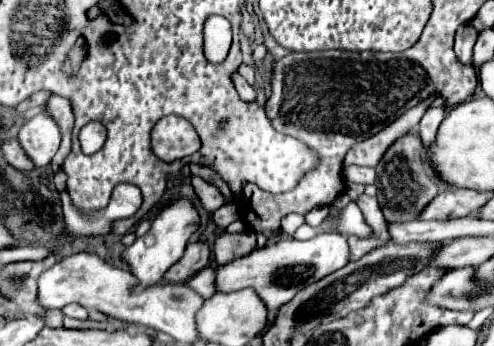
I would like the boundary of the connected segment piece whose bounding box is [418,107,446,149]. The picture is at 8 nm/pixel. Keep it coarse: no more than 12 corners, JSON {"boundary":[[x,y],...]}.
{"boundary":[[430,107],[418,129],[426,149],[436,141],[444,107]]}

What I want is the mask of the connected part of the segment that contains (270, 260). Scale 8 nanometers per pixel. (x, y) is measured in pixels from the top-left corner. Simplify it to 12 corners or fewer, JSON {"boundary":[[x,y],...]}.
{"boundary":[[344,235],[288,237],[218,267],[270,315],[350,263]]}

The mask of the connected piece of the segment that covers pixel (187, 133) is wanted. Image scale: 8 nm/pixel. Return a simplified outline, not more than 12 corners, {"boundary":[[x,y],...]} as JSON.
{"boundary":[[180,116],[162,117],[152,151],[164,161],[194,155],[198,133]]}

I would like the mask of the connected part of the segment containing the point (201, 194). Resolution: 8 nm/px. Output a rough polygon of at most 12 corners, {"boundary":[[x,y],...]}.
{"boundary":[[192,177],[192,187],[202,207],[210,213],[226,203],[236,201],[224,197],[218,187],[204,179]]}

